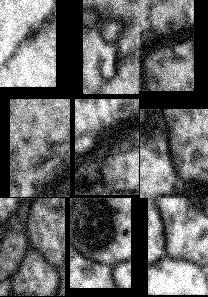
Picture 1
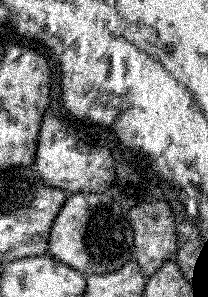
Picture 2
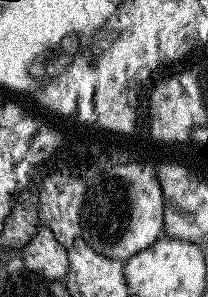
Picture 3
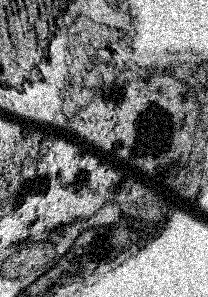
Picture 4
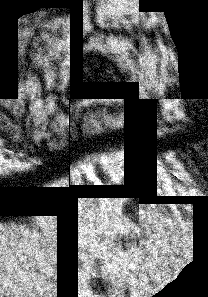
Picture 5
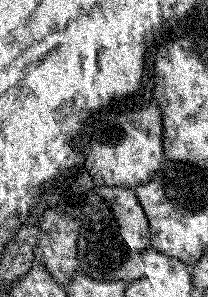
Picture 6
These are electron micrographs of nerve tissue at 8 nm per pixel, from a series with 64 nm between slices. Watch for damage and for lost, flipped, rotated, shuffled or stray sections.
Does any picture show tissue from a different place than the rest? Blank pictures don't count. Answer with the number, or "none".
4

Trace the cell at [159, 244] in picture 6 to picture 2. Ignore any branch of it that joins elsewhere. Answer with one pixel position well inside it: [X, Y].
[16, 211]

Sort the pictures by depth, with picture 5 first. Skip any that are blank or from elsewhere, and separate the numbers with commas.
5, 1, 3, 2, 6

